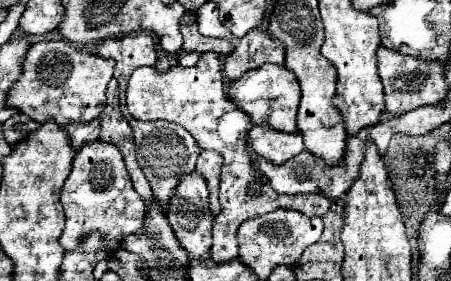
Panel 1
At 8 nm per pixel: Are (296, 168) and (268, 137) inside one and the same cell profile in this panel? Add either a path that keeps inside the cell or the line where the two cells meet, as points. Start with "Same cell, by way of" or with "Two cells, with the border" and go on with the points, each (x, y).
Two cells, with the border (253, 155), (268, 159), (268, 162), (275, 163), (276, 166), (282, 166), (283, 163), (288, 162), (289, 159), (294, 158), (295, 155), (305, 150)

